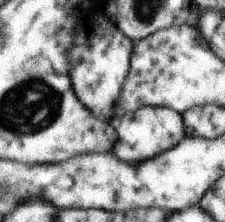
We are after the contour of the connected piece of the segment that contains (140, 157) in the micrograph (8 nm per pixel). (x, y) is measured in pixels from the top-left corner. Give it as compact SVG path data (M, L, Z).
M143 106L137 111L125 114L115 125L115 143L110 153L126 164L140 164L154 159L165 150L178 146L186 137L183 115L162 106Z

